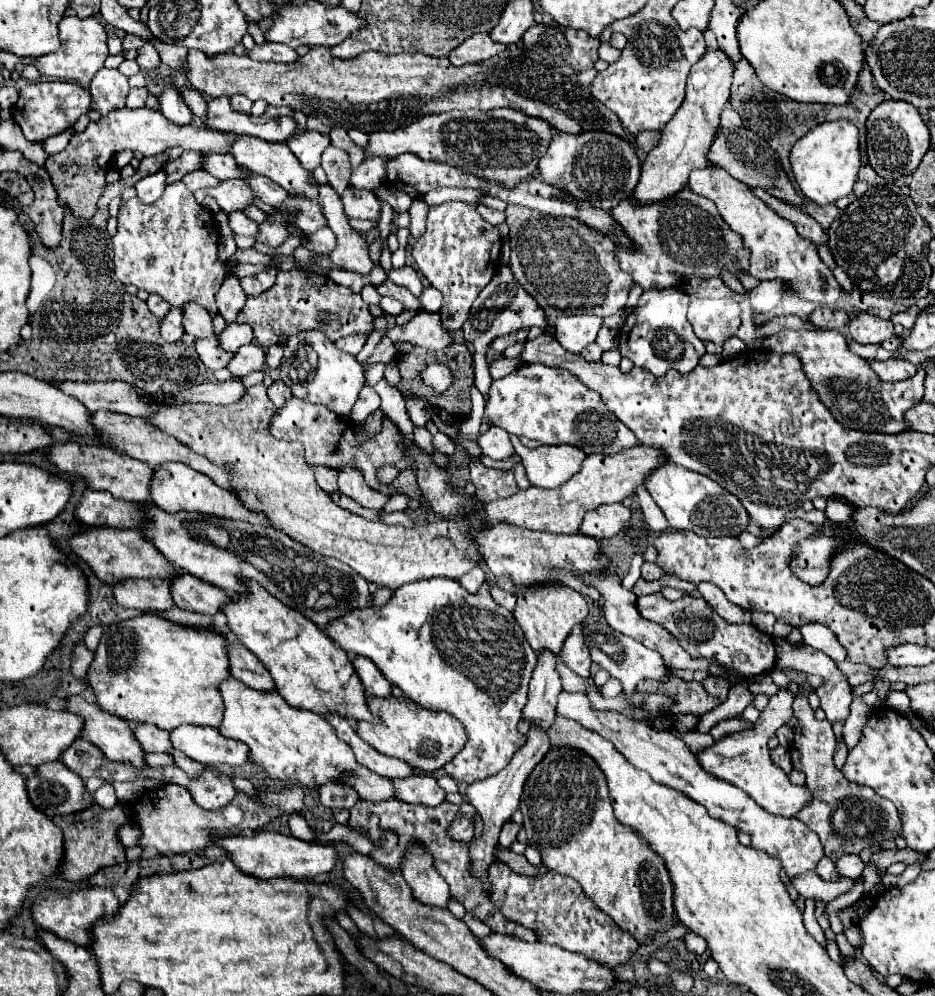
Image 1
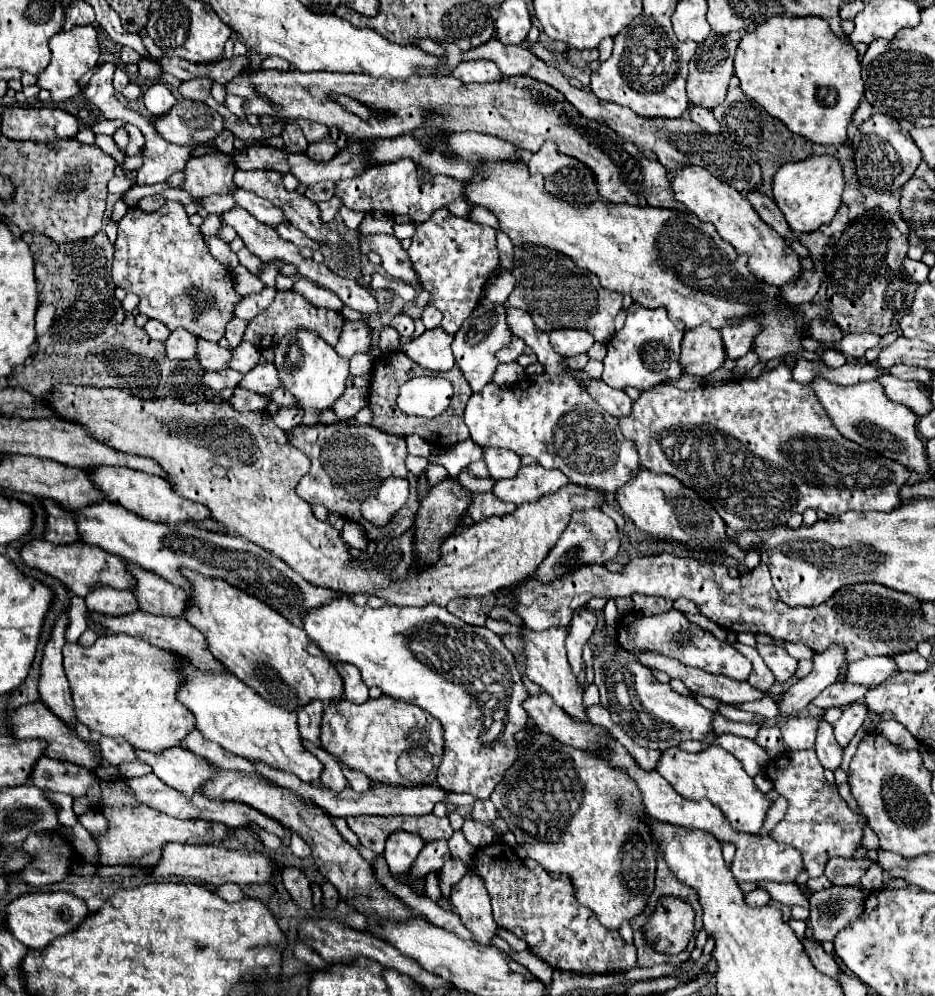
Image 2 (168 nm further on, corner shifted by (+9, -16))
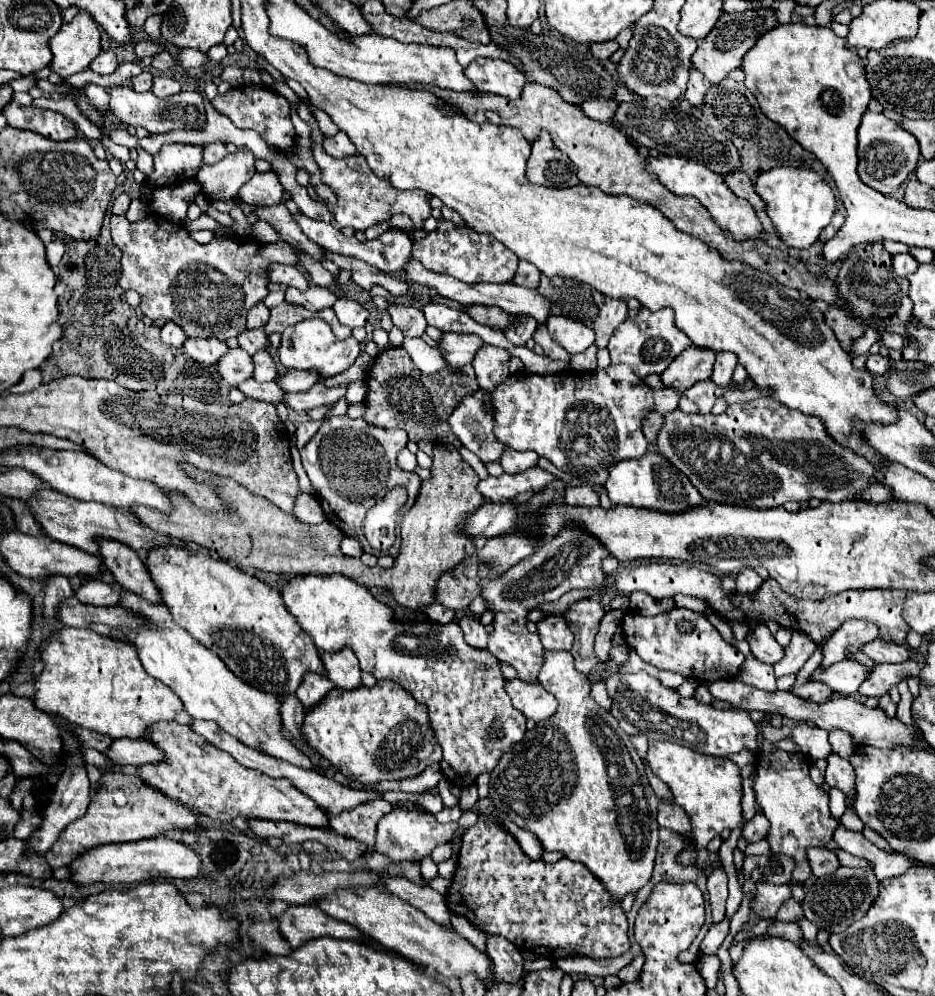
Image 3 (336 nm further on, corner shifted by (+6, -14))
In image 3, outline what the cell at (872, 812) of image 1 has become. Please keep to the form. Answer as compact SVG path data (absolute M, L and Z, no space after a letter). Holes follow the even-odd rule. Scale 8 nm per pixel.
M764 742L764 748L756 762L754 772L754 792L756 802L760 804L764 816L770 820L768 842L776 854L786 854L794 858L792 878L796 882L806 882L812 876L810 860L806 850L810 846L824 846L834 838L840 820L830 814L830 796L824 788L816 786L810 778L810 766L804 754L774 750L770 742Z

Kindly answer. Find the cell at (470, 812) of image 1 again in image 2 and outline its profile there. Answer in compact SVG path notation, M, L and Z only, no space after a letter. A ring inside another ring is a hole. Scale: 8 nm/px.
M447 840L429 842L417 856L417 862L411 866L411 876L427 876L429 872L437 872L445 860L449 860Z

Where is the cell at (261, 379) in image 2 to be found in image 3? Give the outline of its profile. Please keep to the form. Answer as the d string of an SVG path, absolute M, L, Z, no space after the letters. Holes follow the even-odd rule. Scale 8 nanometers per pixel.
M288 370L284 374L278 374L274 378L274 382L286 390L286 392L294 392L294 390L308 390L314 382L318 380L318 374L314 372L306 372L306 370Z

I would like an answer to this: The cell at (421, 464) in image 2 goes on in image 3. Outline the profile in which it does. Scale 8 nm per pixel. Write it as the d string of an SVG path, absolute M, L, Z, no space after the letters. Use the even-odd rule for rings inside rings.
M404 448L402 454L398 456L398 466L404 468L404 470L414 470L414 468L418 466L418 464L416 464L416 456L414 456L408 448Z

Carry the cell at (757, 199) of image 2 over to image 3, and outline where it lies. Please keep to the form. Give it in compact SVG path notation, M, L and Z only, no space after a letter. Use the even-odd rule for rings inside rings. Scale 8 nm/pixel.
M744 172L728 174L728 176L726 176L726 184L730 186L730 190L732 190L736 196L748 200L756 210L766 210L766 202L762 202L762 198L756 194L754 184L750 182L750 178L748 178Z

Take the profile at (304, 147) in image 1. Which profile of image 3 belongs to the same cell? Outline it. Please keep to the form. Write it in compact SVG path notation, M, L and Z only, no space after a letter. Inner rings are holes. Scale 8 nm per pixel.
M338 132L332 138L326 138L324 140L324 150L326 150L326 154L330 154L334 158L344 158L346 154L354 154L356 152L354 144L350 142L350 138L344 132Z

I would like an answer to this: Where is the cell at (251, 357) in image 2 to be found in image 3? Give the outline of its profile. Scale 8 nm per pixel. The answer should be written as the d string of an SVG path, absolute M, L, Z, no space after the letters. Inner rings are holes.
M258 350L254 356L252 356L252 362L254 362L254 378L258 382L264 382L264 380L272 380L274 374L278 374L278 368L274 364L274 360L270 358L270 354L266 350Z

